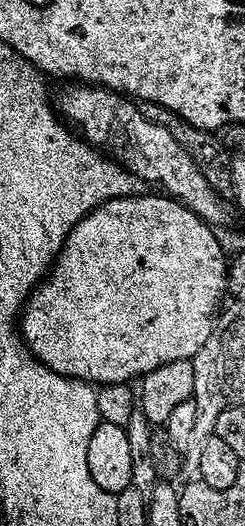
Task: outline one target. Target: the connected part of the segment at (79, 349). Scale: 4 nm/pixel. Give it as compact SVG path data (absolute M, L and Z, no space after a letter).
M147 192L144 194L131 194L125 198L111 198L101 206L95 206L85 218L78 220L68 234L63 248L56 261L50 267L50 273L37 285L36 289L28 295L28 301L22 307L18 318L18 330L27 347L32 351L36 361L49 366L67 378L78 378L82 382L93 384L107 384L110 382L131 383L154 368L162 364L170 364L174 360L183 358L192 359L206 344L206 340L213 337L214 319L221 309L220 297L226 293L228 285L229 259L225 256L220 242L216 239L217 231L203 222L190 208L186 208L175 198L169 198L160 192Z

